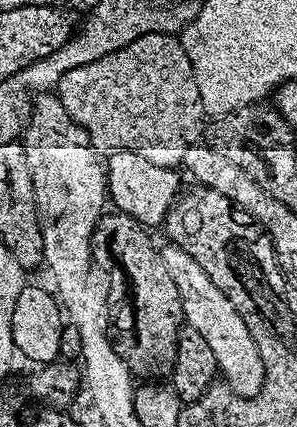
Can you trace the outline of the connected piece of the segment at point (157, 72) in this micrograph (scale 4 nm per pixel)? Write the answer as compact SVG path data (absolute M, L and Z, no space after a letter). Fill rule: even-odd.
M166 32L142 34L130 46L106 58L66 70L54 92L70 118L86 130L93 148L125 148L142 154L154 166L183 165L186 150L201 139L206 127L194 66L190 66L183 43Z

